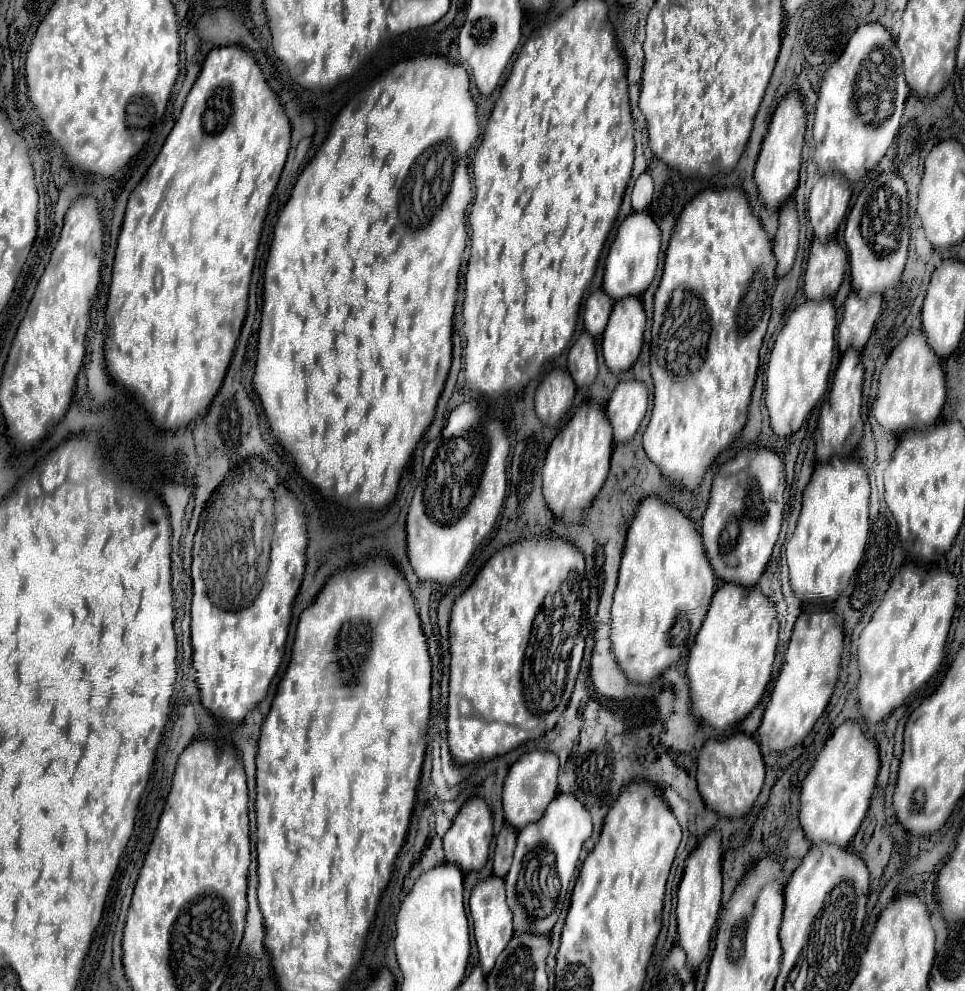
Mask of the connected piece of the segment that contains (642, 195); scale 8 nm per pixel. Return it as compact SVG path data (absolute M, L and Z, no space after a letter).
M647 171L637 177L631 199L633 199L633 211L645 211L649 207L653 199L653 179Z

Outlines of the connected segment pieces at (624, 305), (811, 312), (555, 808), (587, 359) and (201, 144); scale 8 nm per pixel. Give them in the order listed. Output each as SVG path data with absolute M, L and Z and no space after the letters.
M637 297L619 299L609 315L601 351L613 373L627 371L639 357L645 333L645 311Z
M823 299L823 303L805 301L799 307L795 307L789 313L783 329L779 331L765 373L765 385L767 385L765 403L771 417L771 429L777 435L791 435L799 431L805 417L825 395L833 361L835 327L837 327L835 307L831 299Z
M559 793L537 823L529 823L517 833L517 849L505 877L507 905L515 915L517 933L549 935L565 901L569 881L575 873L579 851L593 831L591 815L575 795Z
M583 331L579 339L571 345L567 355L567 367L573 381L579 387L593 383L597 375L597 353L595 353L595 341L587 331Z
M239 45L215 47L205 57L201 73L199 73L195 85L191 87L191 91L185 99L183 111L181 111L179 119L175 121L171 133L167 135L159 155L155 157L153 165L147 169L145 177L139 181L139 185L133 189L133 193L129 197L121 235L117 239L113 279L111 279L111 287L109 287L109 299L107 299L105 313L107 326L104 330L104 337L107 338L104 340L104 356L109 375L119 385L129 389L143 403L145 411L151 415L153 423L159 429L179 429L179 427L189 425L199 415L205 415L211 399L215 397L215 391L219 391L219 387L223 383L227 365L229 365L233 349L235 349L235 341L239 339L241 325L245 319L251 269L253 269L253 261L255 261L255 253L257 253L257 245L259 245L259 237L261 237L261 227L263 227L263 221L267 215L271 195L277 187L281 169L287 159L289 137L291 137L289 119L287 119L277 95L271 91L271 87L263 79L263 73L261 73L259 65L255 63L253 55L245 53L243 47L239 47Z

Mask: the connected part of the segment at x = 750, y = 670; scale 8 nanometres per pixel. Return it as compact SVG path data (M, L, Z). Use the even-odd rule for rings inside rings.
M723 583L715 591L711 607L707 611L707 619L703 621L699 635L695 637L695 645L691 647L689 661L687 661L687 677L691 687L691 711L695 717L723 731L733 723L745 719L745 715L753 711L753 707L761 701L765 687L771 679L775 645L777 645L777 629L779 629L779 621L777 621L775 605L769 603L757 587L745 589L735 583Z

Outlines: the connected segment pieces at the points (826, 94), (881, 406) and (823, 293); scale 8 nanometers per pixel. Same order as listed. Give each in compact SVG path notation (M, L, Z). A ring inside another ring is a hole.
M849 41L845 55L839 57L823 75L813 123L815 163L821 171L841 173L849 181L861 179L875 167L891 147L899 129L909 85L903 77L903 63L897 45L889 49L867 49Z
M911 329L901 343L891 351L879 375L879 389L873 401L873 415L887 433L905 433L909 429L931 427L945 403L945 373L941 359L927 347L927 337L919 329Z
M813 239L805 271L807 299L817 301L823 297L833 297L843 281L845 267L847 253L837 245L835 239L829 239L827 243L819 243L819 239Z

